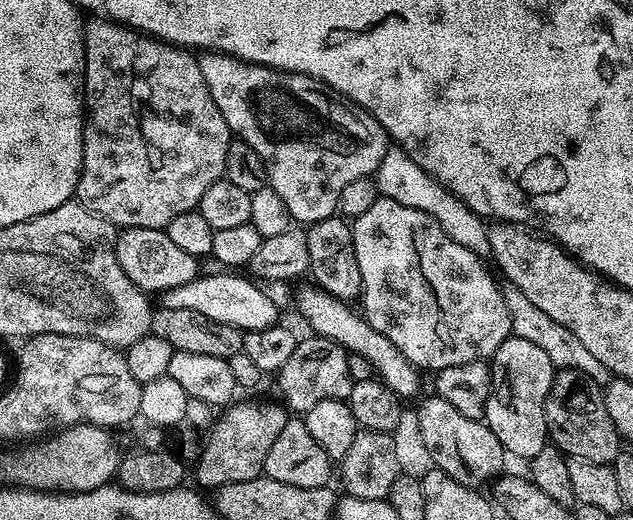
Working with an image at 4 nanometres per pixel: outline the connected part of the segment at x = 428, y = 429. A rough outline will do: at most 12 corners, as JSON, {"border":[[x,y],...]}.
{"border":[[429,396],[416,410],[431,463],[476,488],[505,469],[488,423]]}

